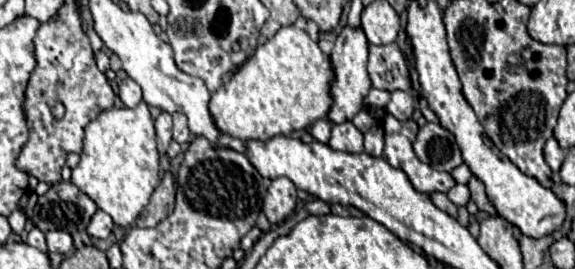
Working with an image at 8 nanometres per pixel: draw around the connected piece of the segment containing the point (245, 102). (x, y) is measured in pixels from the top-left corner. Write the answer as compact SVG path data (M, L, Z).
M294 26L280 28L270 40L256 48L256 54L240 66L240 70L220 90L212 92L210 110L216 128L232 138L268 140L274 136L290 136L324 118L330 110L330 58L318 44Z

